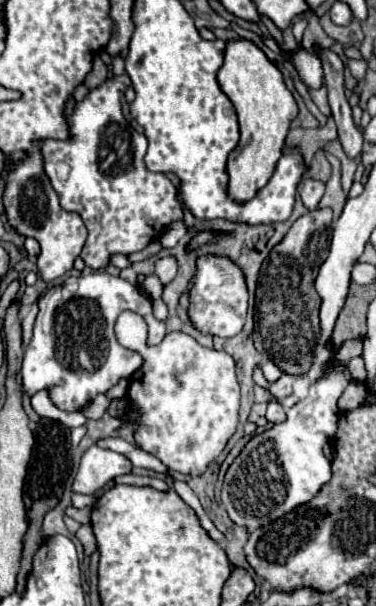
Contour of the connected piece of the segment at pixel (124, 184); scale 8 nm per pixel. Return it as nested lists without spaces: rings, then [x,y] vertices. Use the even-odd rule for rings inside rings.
[[[127,75],[107,79],[101,87],[93,89],[93,91],[87,95],[87,99],[83,99],[81,103],[77,103],[73,115],[67,117],[69,129],[71,129],[71,133],[73,133],[73,137],[71,137],[69,141],[55,141],[55,139],[51,139],[51,141],[43,141],[43,143],[41,143],[41,145],[43,145],[43,157],[45,157],[45,173],[49,175],[49,179],[51,179],[51,183],[53,183],[53,189],[57,191],[57,195],[59,195],[59,199],[61,199],[61,207],[63,207],[65,211],[75,211],[75,213],[79,213],[81,219],[83,219],[83,223],[85,223],[85,227],[89,229],[89,237],[87,237],[87,243],[85,243],[85,247],[83,247],[83,251],[81,251],[81,259],[85,261],[87,267],[91,267],[91,269],[95,269],[95,271],[97,271],[97,269],[105,269],[107,265],[111,265],[111,257],[117,255],[117,253],[121,253],[121,255],[131,255],[131,253],[135,253],[135,251],[141,251],[141,249],[147,247],[155,237],[161,239],[163,231],[165,231],[171,223],[183,221],[183,205],[181,205],[179,199],[177,199],[177,187],[169,181],[167,175],[163,175],[163,173],[151,173],[151,171],[145,167],[143,157],[145,157],[145,149],[147,149],[147,137],[145,137],[145,135],[139,135],[139,133],[125,121],[125,117],[123,117],[121,101],[119,101],[119,99],[121,99],[121,93],[127,89],[127,85],[129,85],[129,77],[127,77]]]

